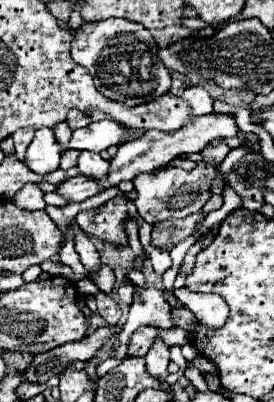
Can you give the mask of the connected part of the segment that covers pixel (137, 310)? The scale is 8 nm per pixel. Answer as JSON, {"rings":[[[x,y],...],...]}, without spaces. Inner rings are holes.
{"rings":[[[141,289],[139,297],[133,299],[127,323],[119,335],[120,345],[114,351],[114,359],[121,360],[126,357],[129,337],[141,325],[155,325],[161,329],[173,329],[175,327],[175,323],[171,321],[171,307],[165,301],[163,291]]]}

